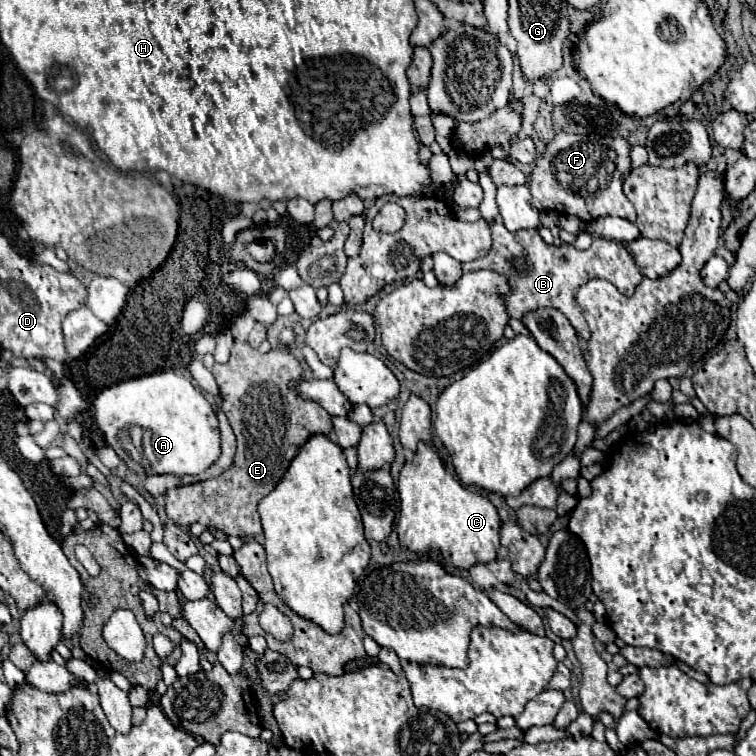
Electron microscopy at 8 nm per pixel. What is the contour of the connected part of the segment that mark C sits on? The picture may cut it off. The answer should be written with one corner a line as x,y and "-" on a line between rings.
419,443
413,459
399,473
399,541
415,551
425,553
439,549
451,553
451,563
459,569
469,569
475,563
489,563
499,549
501,519
495,505
481,493
469,491
453,473
445,469
441,451
433,443

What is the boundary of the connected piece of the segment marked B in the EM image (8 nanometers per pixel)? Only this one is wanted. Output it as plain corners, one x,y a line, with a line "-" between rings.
491,223
491,235
493,235
493,247
485,257
479,257
471,263
461,263
449,257
447,253
433,253
433,273
437,275
437,281
445,287
453,287
463,273
489,269
495,273
501,273
509,283
509,293
505,299
505,309
509,317
521,319
525,313
541,307
553,307
559,309
575,327
577,335
583,339
591,337
589,325
583,317
583,311
579,309
575,295
581,285
585,285
589,279
607,279
611,281
623,295
631,295
635,287
641,283
641,273
633,263
633,257
629,257
623,243
613,239
595,237
591,247
585,251
579,251
571,243
563,245
547,245
535,229
525,229
517,233
509,233
503,223

